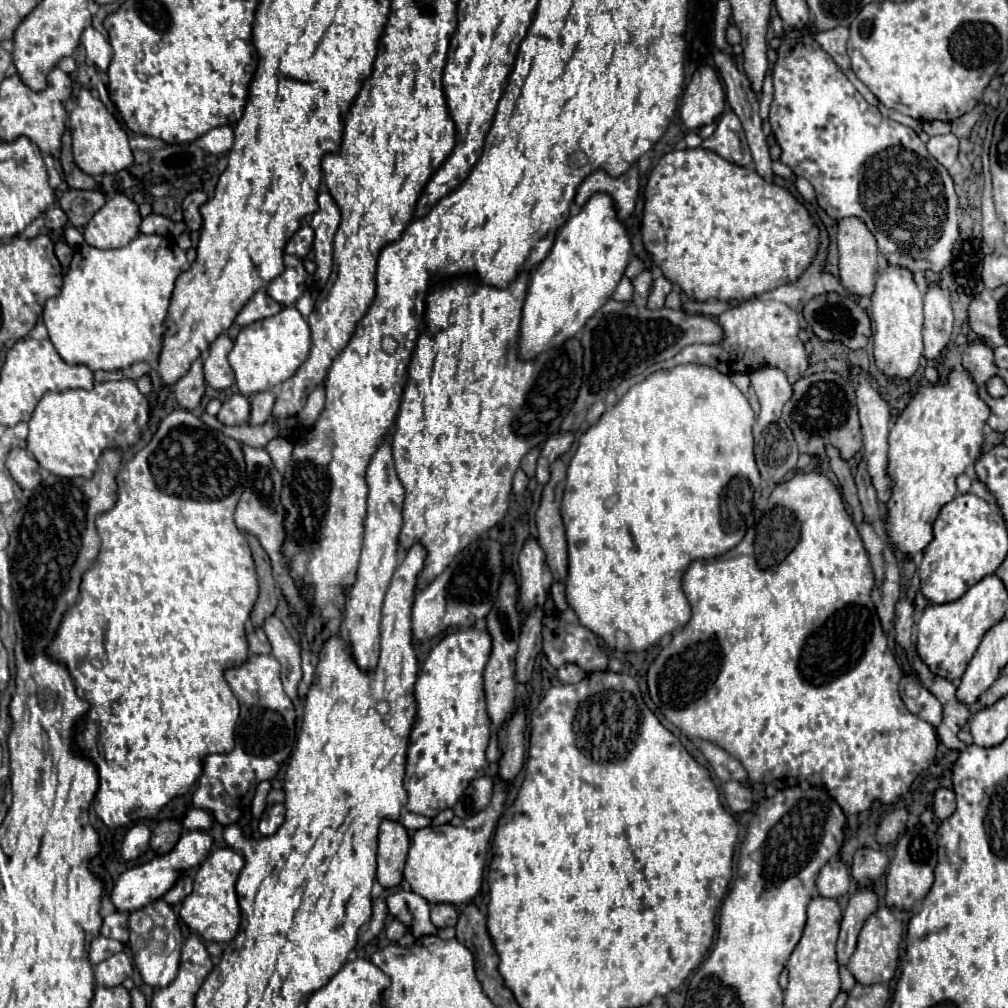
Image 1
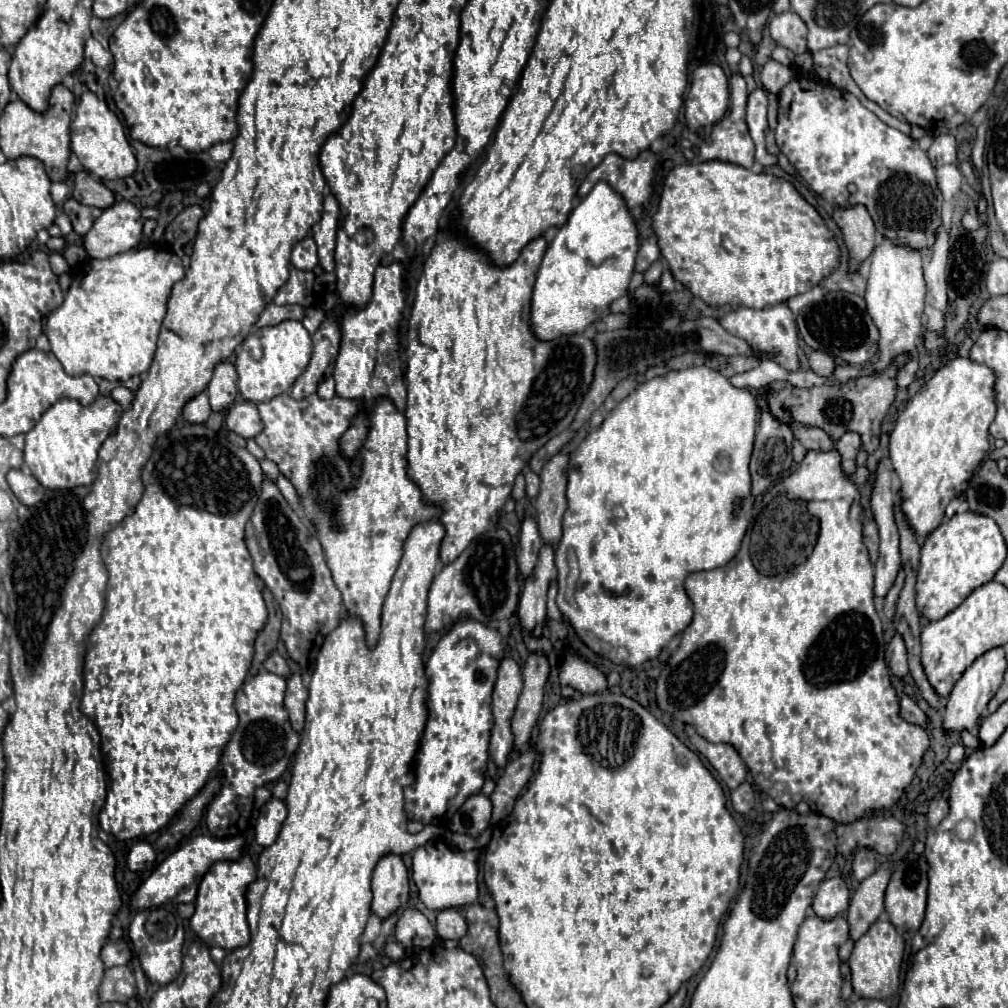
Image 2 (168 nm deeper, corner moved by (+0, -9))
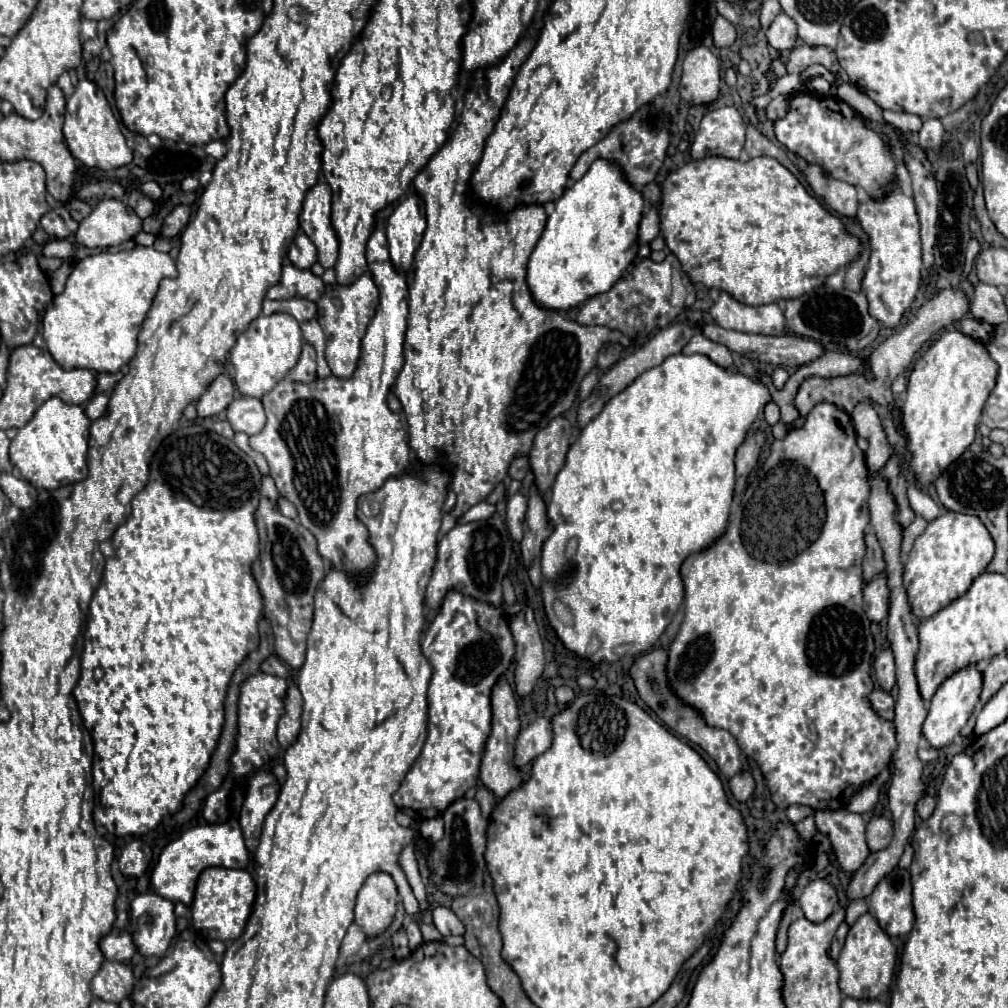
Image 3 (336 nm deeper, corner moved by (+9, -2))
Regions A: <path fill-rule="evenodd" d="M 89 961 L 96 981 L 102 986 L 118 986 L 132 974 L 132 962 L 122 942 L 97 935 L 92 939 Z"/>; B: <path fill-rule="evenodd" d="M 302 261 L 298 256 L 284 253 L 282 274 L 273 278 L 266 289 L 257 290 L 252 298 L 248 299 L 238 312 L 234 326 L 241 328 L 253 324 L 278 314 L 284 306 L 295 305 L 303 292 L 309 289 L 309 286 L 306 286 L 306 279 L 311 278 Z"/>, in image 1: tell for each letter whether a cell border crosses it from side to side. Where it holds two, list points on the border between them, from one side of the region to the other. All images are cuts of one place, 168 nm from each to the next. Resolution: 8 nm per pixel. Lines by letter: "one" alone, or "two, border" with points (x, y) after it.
A: two, border (124, 950), (112, 953), (93, 966)
B: two, border (265, 289), (264, 291), (282, 307)

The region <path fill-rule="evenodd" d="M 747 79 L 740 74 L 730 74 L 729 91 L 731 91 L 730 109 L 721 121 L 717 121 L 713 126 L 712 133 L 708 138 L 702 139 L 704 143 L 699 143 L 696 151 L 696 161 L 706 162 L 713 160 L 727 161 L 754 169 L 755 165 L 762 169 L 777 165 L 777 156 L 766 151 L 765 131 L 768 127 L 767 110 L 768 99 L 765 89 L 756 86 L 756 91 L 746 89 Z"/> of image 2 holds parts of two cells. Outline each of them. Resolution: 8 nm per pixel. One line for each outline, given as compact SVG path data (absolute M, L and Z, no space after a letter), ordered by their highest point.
M730 74L729 91L731 91L730 109L727 115L721 121L717 121L713 126L712 133L708 138L702 139L704 143L699 143L699 149L696 151L696 161L706 162L713 160L727 161L754 169L755 162L755 144L750 136L748 125L746 123L747 95L750 89L746 89L747 79L740 74Z
M756 86L756 91L750 90L747 95L746 123L748 125L750 136L755 144L755 162L762 169L777 165L777 156L766 151L765 131L768 127L767 110L768 99L765 89Z

